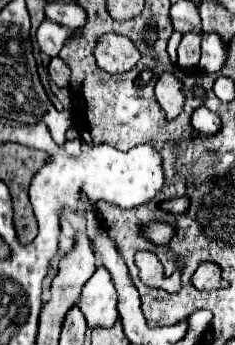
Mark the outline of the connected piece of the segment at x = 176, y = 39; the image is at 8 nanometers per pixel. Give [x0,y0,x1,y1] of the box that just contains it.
[166,33,190,72]

